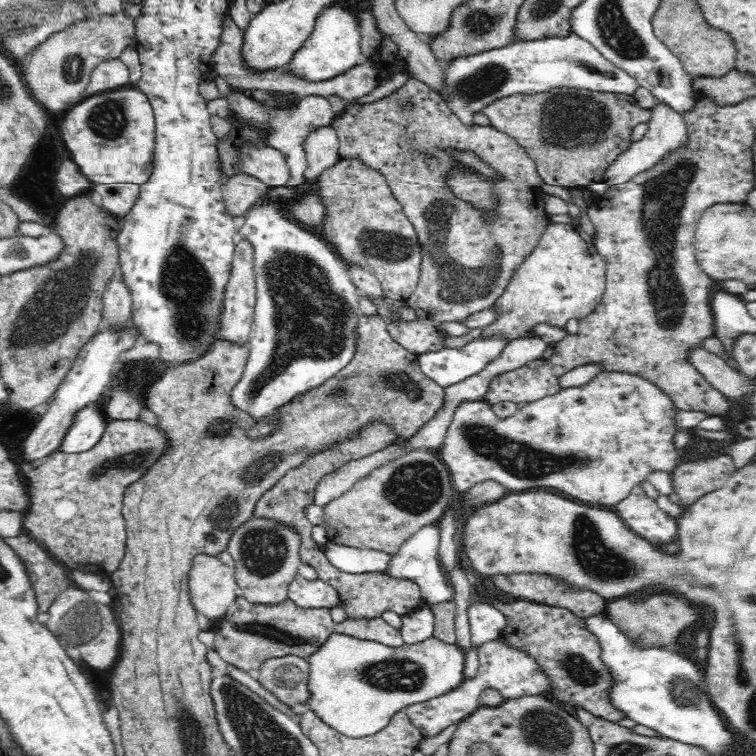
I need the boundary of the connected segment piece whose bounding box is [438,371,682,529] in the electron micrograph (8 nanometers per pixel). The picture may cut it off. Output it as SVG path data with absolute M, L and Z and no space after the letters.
M604 371L579 387L562 389L554 396L526 403L512 416L496 417L492 405L480 400L466 400L454 409L445 439L438 449L447 466L457 505L456 528L461 528L467 516L459 511L464 494L474 485L494 480L509 493L535 489L549 490L592 506L610 506L624 500L630 491L650 472L671 472L682 459L682 451L674 447L676 429L675 403L658 385L646 377L628 372Z

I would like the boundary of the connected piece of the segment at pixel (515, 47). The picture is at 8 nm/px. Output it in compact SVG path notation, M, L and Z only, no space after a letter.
M570 33L560 37L542 37L538 40L517 40L515 43L504 46L504 48L492 48L480 54L470 56L454 56L444 67L444 88L438 92L442 99L460 121L466 126L474 124L473 114L481 111L485 106L492 104L495 100L512 96L512 94L538 94L548 92L552 88L577 88L578 90L591 90L592 92L607 92L608 94L633 95L639 82L632 78L618 65L612 64L593 44L577 34Z

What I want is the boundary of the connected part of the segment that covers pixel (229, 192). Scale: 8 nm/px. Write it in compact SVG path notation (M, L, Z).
M246 173L229 176L221 187L228 214L244 216L267 192L267 188L261 180Z

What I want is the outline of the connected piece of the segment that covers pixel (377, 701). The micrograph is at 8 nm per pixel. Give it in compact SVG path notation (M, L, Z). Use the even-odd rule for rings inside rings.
M335 633L307 658L307 662L310 665L307 682L309 699L302 708L309 708L324 724L348 738L375 736L382 728L388 726L396 712L416 702L426 702L444 696L450 690L458 688L465 680L463 651L457 644L450 645L435 637L416 645L404 644L394 648L374 640L358 640L352 636Z

